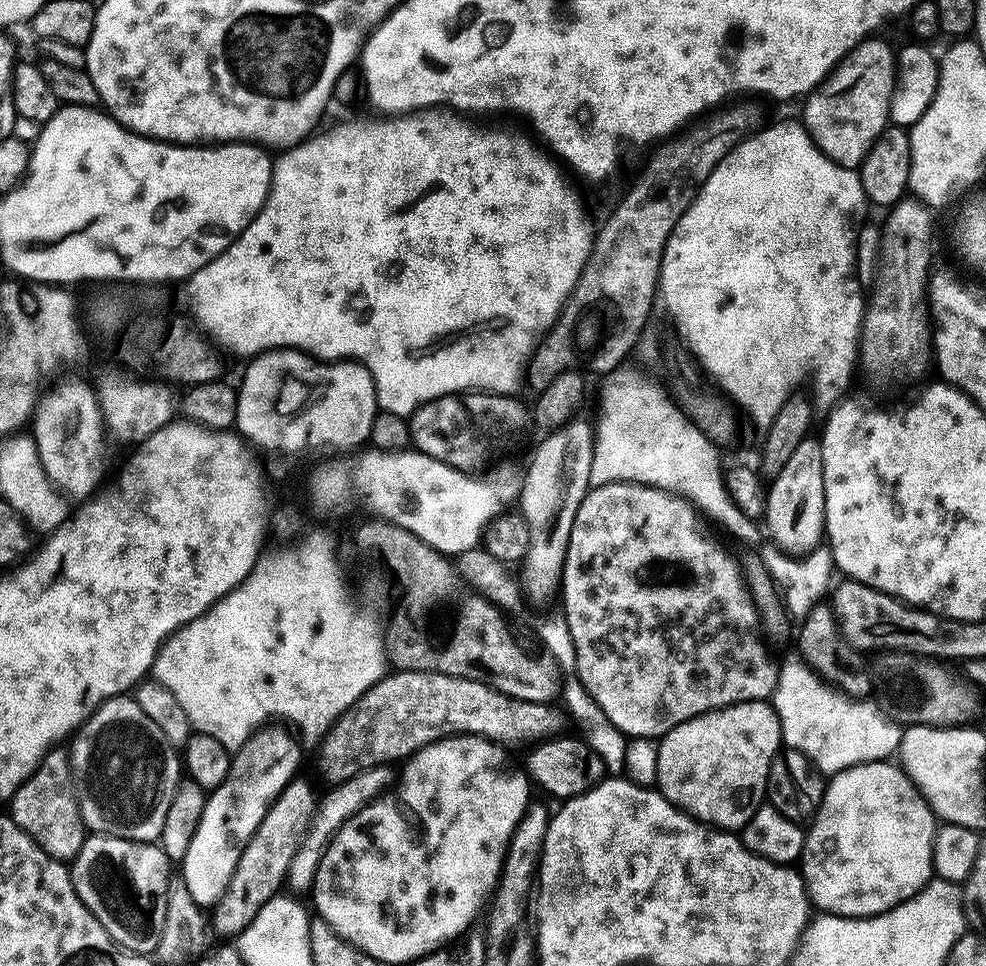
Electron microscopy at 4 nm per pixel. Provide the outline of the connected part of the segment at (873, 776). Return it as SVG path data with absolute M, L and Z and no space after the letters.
M856 764L827 781L824 800L807 825L804 849L798 861L808 899L820 907L821 913L849 918L879 916L921 892L933 879L932 840L938 827L937 817L903 767L893 764Z

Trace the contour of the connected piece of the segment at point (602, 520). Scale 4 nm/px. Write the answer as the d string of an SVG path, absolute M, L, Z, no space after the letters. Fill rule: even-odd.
M612 483L593 487L580 500L576 512L571 513L572 529L568 532L568 548L564 551L562 565L562 596L564 592L563 619L573 636L577 654L576 675L589 697L600 708L603 719L628 738L659 738L675 726L704 712L713 712L731 704L747 700L768 700L776 688L777 665L768 664L761 648L762 642L751 636L752 612L742 603L745 585L733 571L732 563L719 557L720 548L709 544L692 531L692 516L697 512L692 501L673 492L651 488L644 484Z

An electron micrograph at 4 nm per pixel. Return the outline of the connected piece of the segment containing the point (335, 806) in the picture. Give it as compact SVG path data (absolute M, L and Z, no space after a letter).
M377 766L367 768L363 772L359 772L354 778L344 780L343 783L335 785L331 789L332 792L328 797L319 801L315 815L311 819L311 824L307 832L304 833L300 845L298 845L293 860L290 862L289 870L286 877L287 887L290 886L296 892L307 893L312 887L316 871L318 870L318 862L322 862L322 854L326 850L326 846L332 841L332 836L337 830L344 825L348 819L355 814L361 812L371 800L375 800L389 787L388 782L393 781L394 772L388 766Z

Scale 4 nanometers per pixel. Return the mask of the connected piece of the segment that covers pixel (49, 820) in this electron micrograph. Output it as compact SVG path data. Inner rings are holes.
M49 751L37 766L36 773L16 791L10 801L10 815L45 854L61 862L72 862L82 850L86 829L80 813L80 801L76 799L70 756L67 751L60 751Z

